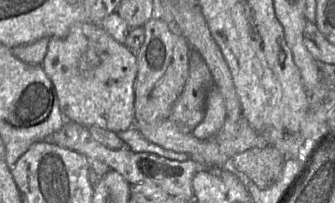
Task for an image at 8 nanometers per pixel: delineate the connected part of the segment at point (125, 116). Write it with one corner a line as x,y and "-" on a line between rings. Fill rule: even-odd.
77,23
66,36
48,38
47,52
41,66
53,84
65,119
87,127
99,126
114,133
134,127
134,83
137,74
135,53
93,23

